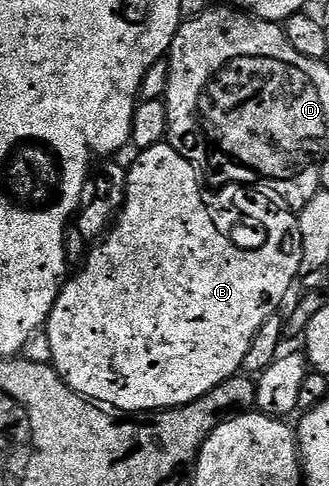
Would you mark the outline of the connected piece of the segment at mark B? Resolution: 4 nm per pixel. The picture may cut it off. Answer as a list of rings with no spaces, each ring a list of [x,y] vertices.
[[[169,142],[155,145],[136,157],[138,159],[129,171],[129,184],[125,187],[125,208],[122,211],[120,208],[119,218],[112,230],[88,252],[85,264],[74,274],[77,276],[74,279],[72,276],[62,287],[47,324],[52,366],[57,368],[61,380],[72,391],[77,391],[86,399],[117,413],[152,413],[170,407],[182,407],[238,374],[244,368],[247,349],[251,349],[255,333],[259,333],[261,326],[278,314],[281,302],[288,297],[289,290],[293,287],[293,278],[301,275],[300,262],[303,261],[303,234],[300,227],[293,227],[293,235],[285,235],[285,243],[281,243],[281,235],[272,235],[273,243],[262,242],[254,251],[236,247],[217,228],[217,223],[201,196],[202,180],[199,178],[198,168],[194,167],[191,161],[187,161],[187,157],[180,155]]]

